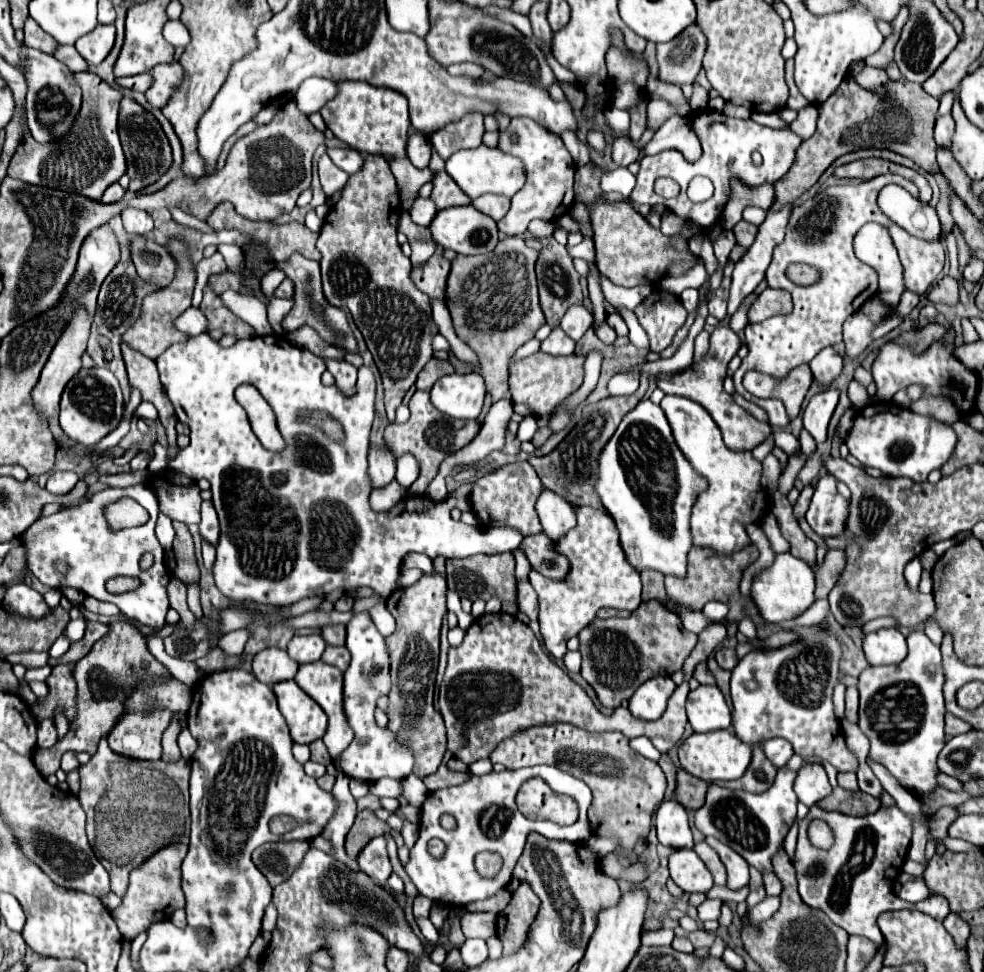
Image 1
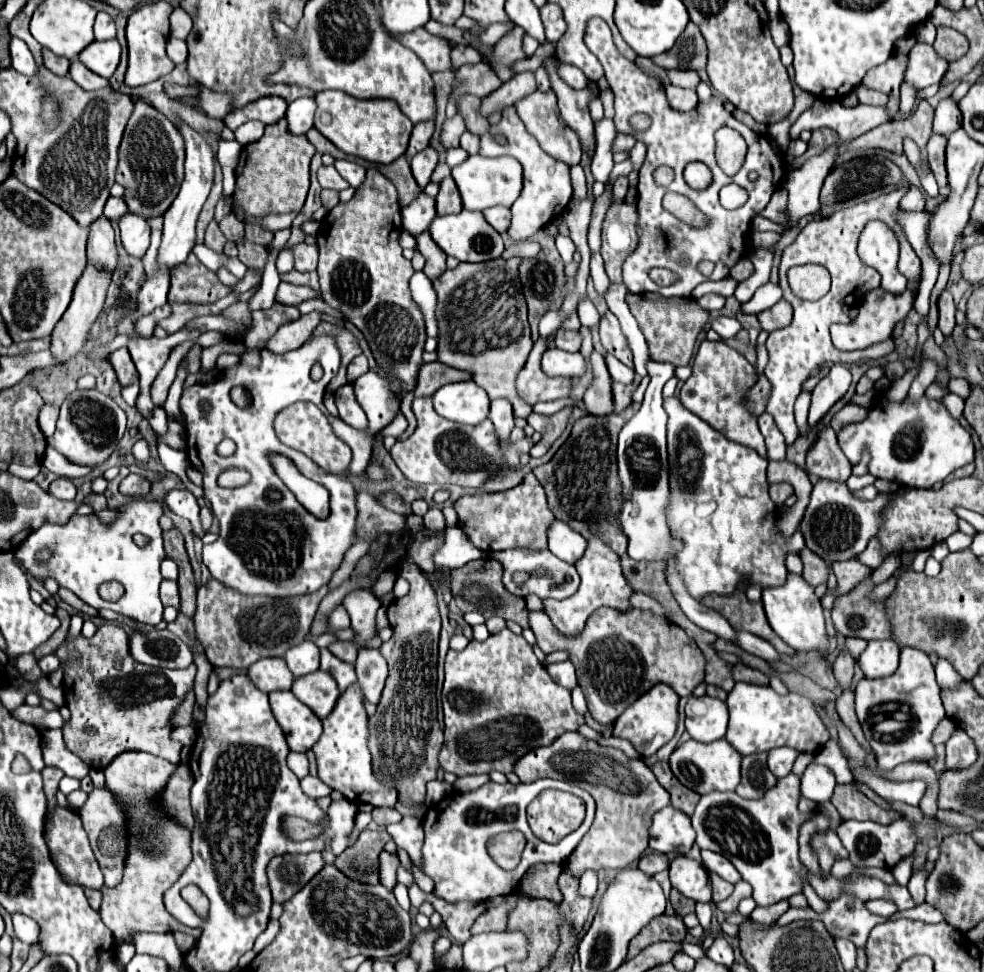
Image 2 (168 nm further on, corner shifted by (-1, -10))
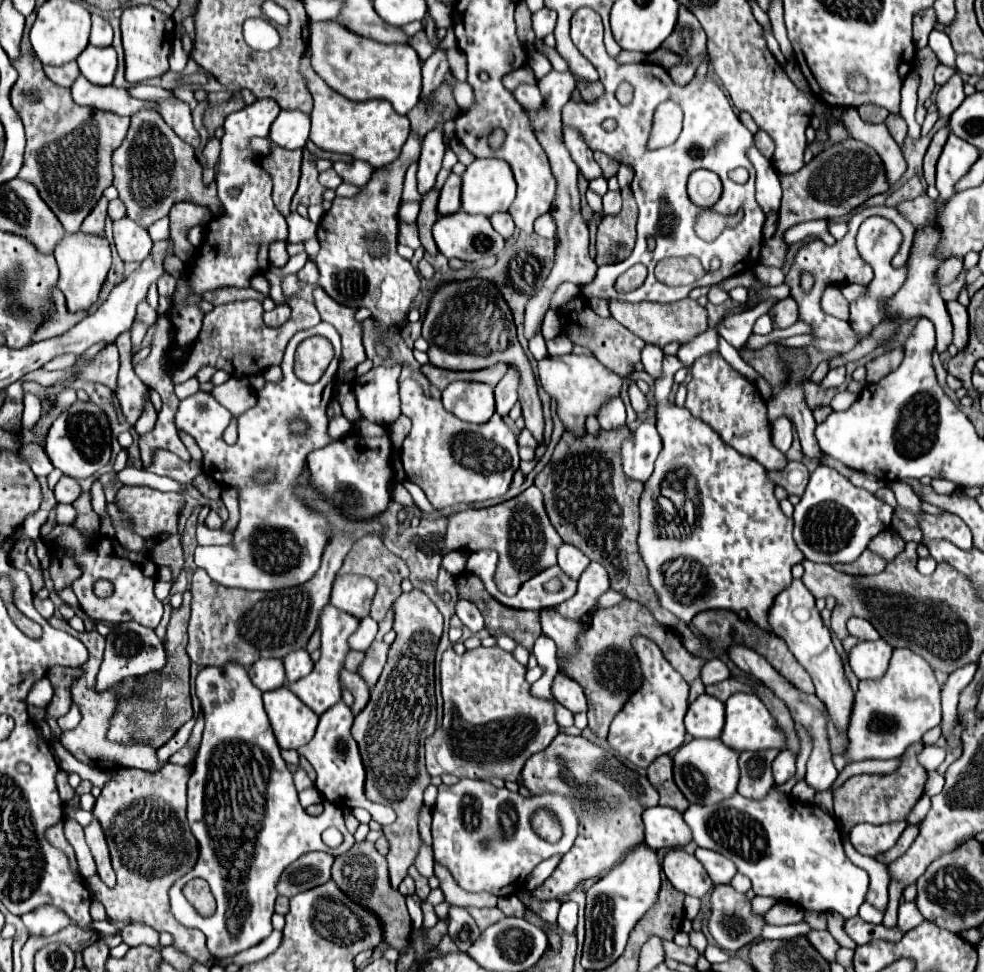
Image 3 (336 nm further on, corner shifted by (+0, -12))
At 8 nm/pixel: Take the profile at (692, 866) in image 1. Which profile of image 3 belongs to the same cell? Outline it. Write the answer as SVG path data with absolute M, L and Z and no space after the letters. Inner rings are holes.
M671 850L663 860L663 872L667 880L683 894L703 898L711 888L713 882L707 876L705 868L695 860L695 856L685 854L683 850Z

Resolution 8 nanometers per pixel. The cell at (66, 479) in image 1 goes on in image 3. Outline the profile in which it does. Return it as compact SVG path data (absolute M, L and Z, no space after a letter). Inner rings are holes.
M61 476L61 480L57 482L55 486L55 498L57 502L61 504L73 504L77 500L77 496L81 494L81 486L75 478L69 478L69 476Z

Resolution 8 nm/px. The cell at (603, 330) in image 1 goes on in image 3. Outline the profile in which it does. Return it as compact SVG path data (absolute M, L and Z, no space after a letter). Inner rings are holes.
M629 380L629 398L631 398L631 406L635 412L639 416L643 416L645 410L647 410L647 406L649 406L649 402L645 398L645 394L639 390L639 386L633 380Z

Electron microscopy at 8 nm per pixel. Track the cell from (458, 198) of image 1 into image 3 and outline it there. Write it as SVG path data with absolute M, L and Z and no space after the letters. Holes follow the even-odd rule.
M449 174L441 194L439 194L439 204L437 204L437 214L439 216L449 216L461 210L461 178L457 174Z

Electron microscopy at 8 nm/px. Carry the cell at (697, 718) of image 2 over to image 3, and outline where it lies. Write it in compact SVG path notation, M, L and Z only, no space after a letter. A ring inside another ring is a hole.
M703 694L687 710L685 728L693 738L719 738L725 724L725 706L721 700Z

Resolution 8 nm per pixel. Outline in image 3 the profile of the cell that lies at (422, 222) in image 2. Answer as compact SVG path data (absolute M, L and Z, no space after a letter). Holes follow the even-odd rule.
M411 164L411 166L407 168L407 176L405 176L403 202L421 202L421 200L423 200L423 194L419 194L419 190L417 190L415 172L417 172L417 164Z

